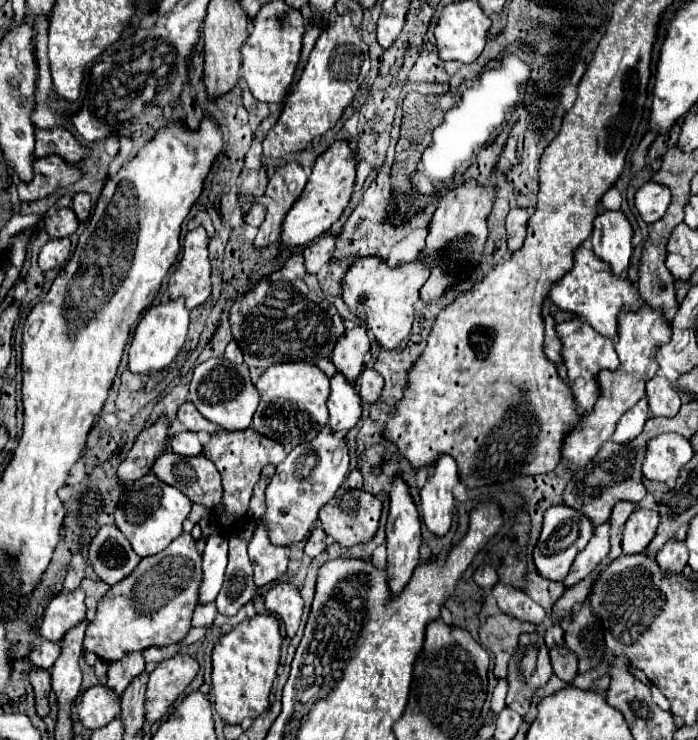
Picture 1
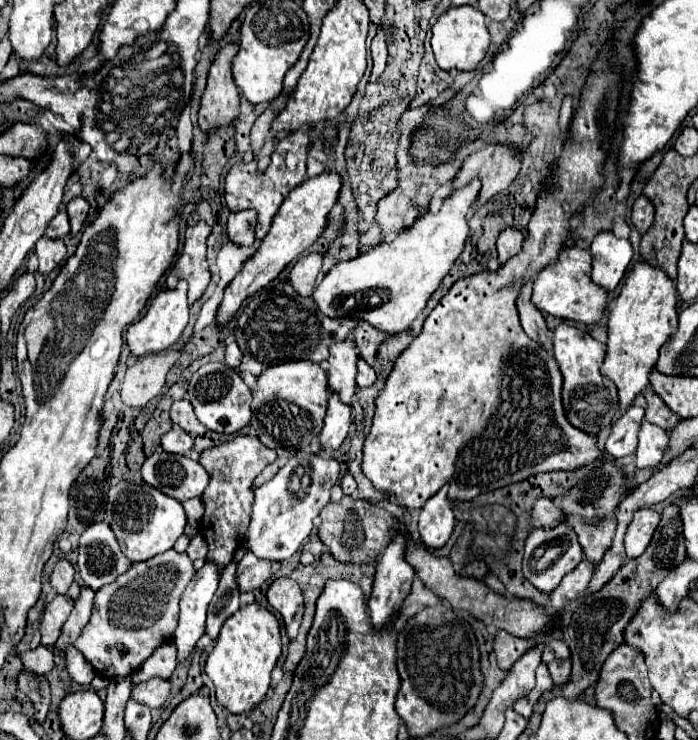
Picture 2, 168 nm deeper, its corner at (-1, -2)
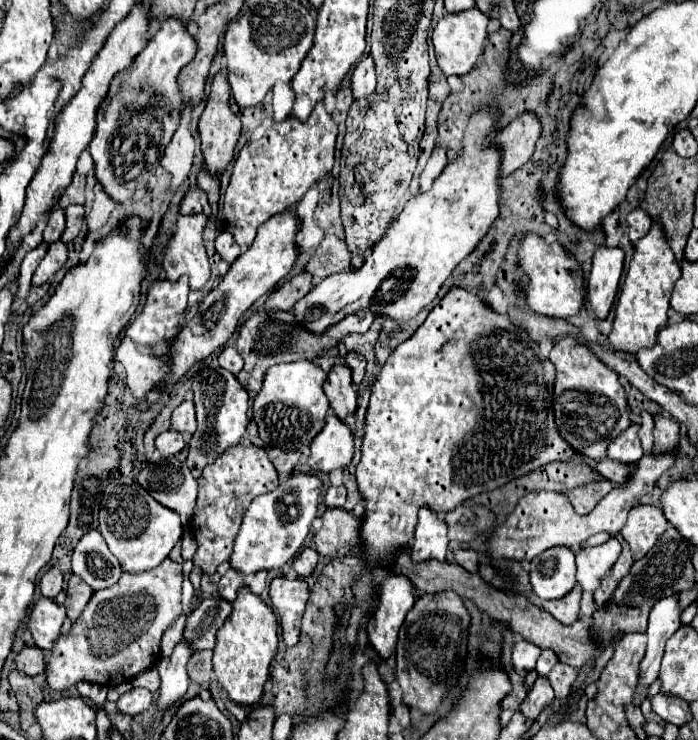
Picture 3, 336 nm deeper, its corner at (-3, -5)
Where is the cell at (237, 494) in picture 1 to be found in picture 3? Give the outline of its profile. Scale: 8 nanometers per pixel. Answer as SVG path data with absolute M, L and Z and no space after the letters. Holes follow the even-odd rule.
M233 446L223 452L223 456L209 464L199 482L199 496L197 506L193 512L193 536L199 544L193 564L199 566L207 574L215 574L217 566L221 562L227 562L233 550L235 536L239 532L243 514L247 512L247 506L253 498L267 494L279 486L277 470L273 468L265 448L259 446Z

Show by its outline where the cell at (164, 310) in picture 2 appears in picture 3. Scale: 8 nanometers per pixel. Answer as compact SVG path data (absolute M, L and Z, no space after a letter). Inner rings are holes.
M179 278L177 282L169 282L169 280L155 280L149 288L147 288L147 300L145 306L141 310L141 314L129 322L125 334L143 346L153 346L159 340L165 338L173 338L177 334L177 326L181 316L187 310L187 294L189 294L189 282L187 278Z

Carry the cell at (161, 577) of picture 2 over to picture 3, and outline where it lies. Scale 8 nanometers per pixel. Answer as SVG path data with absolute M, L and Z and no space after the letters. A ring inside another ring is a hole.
M165 558L149 572L121 574L117 584L93 592L83 614L67 634L59 634L53 650L47 654L47 686L55 692L63 692L77 682L113 688L153 668L161 658L159 644L165 628L181 614L181 582L181 564Z

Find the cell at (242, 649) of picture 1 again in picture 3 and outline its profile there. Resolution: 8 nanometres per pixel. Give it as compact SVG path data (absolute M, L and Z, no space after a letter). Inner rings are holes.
M247 586L239 588L233 602L233 612L217 632L217 644L213 648L213 670L229 698L241 706L253 706L263 694L263 686L269 680L269 666L277 654L277 618L273 610Z

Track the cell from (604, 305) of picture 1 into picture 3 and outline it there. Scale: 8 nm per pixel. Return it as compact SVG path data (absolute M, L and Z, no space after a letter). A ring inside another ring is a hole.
M525 234L519 240L517 266L523 276L529 276L529 282L521 290L523 290L527 306L533 312L543 314L543 316L551 316L551 318L569 318L581 310L583 300L585 300L583 270L575 262L575 258L565 252L565 248L559 242L547 244L537 234Z

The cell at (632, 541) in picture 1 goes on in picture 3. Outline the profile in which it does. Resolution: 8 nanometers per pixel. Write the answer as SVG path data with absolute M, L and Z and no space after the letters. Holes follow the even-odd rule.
M639 504L629 510L629 518L621 534L629 542L633 558L639 560L655 546L655 542L667 530L667 526L669 522L665 520L661 508Z

